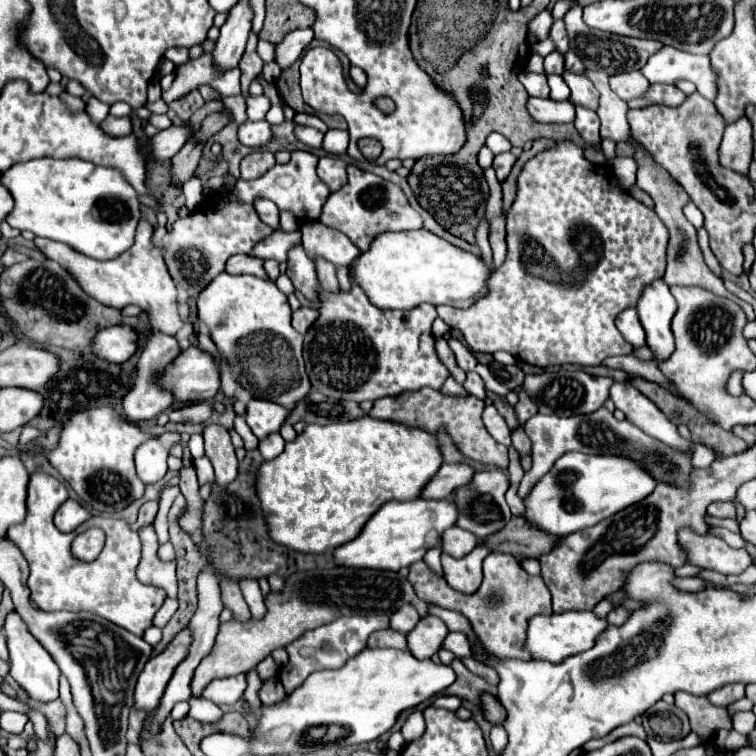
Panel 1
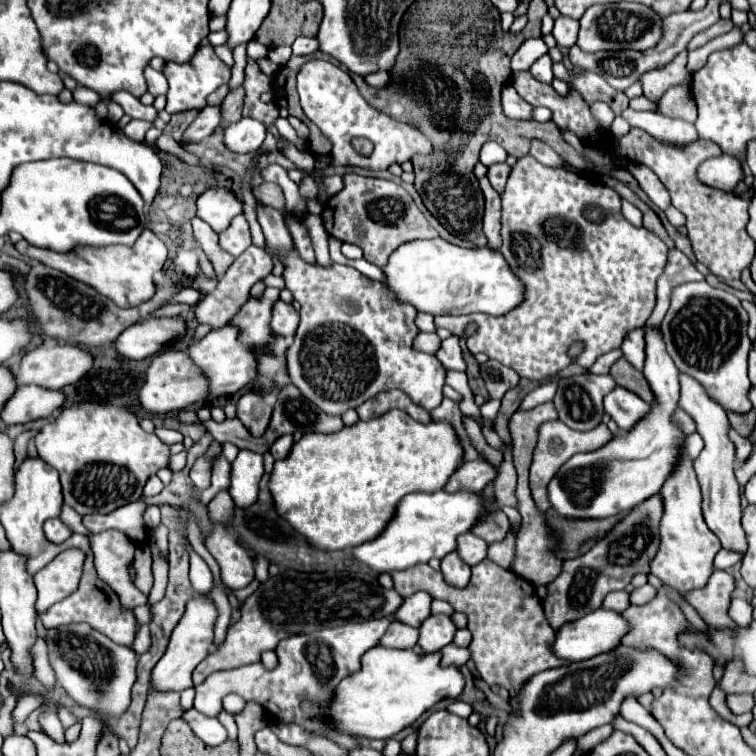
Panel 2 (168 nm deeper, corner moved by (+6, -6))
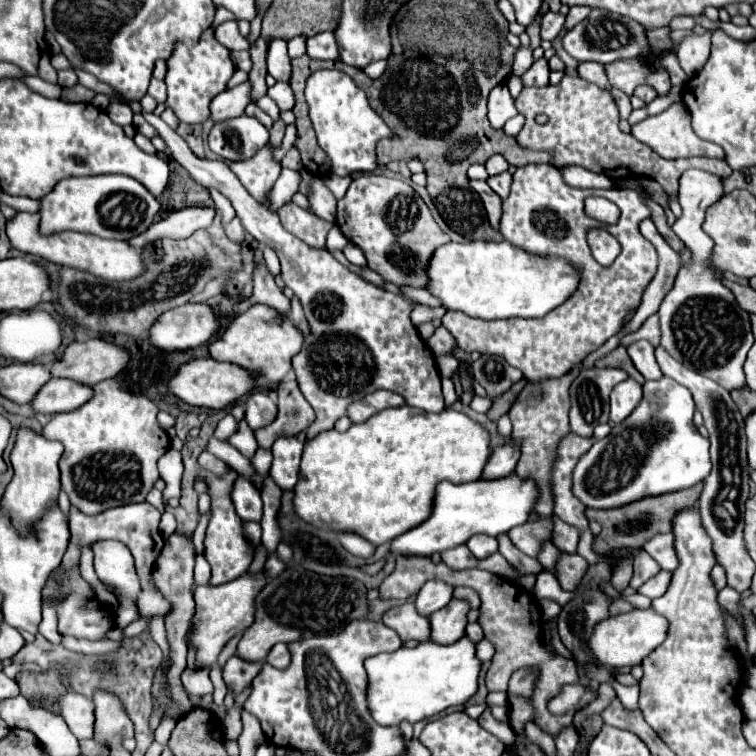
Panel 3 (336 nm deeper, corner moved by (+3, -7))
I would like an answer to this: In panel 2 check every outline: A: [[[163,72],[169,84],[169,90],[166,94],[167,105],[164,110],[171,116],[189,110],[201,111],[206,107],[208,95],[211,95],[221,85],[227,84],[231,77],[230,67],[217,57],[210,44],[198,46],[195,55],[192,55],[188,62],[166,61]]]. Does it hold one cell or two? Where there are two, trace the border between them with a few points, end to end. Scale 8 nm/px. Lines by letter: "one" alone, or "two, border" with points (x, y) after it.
A: one

